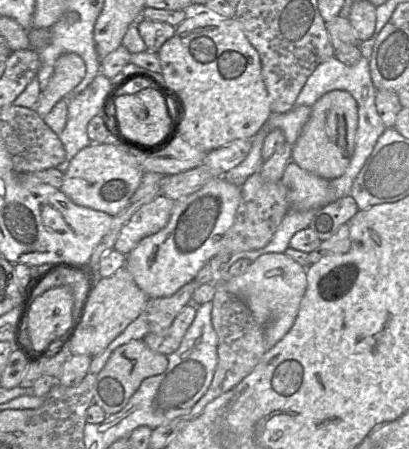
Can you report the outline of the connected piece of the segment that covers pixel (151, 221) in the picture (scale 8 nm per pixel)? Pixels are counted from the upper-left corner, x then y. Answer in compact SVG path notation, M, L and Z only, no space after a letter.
M163 194L141 206L122 227L114 249L127 256L142 239L158 233L167 226L174 206L175 201Z

